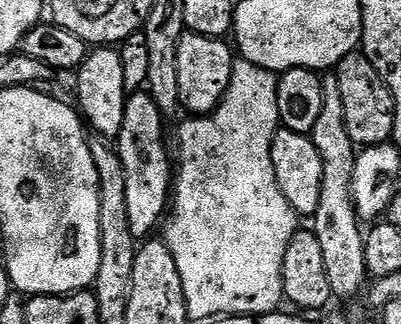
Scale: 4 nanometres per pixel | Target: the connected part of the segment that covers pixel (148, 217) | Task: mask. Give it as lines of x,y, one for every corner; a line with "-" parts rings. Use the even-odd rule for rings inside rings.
140,90
128,95
117,151
125,170
125,207
129,209
129,226
136,238
150,237
154,233
151,231
160,227
173,192
173,160
171,164
167,157
167,136
163,133
163,124
165,117
157,102
153,102
150,92

